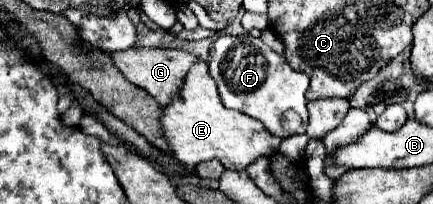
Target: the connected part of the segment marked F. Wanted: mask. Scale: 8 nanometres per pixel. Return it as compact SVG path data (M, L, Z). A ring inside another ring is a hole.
M250 34L220 36L210 48L208 68L226 108L244 112L260 120L266 130L278 138L306 132L308 110L304 94L308 90L308 76L294 72L288 66L286 58L262 44L260 38L254 38ZM290 110L294 114L286 114Z

